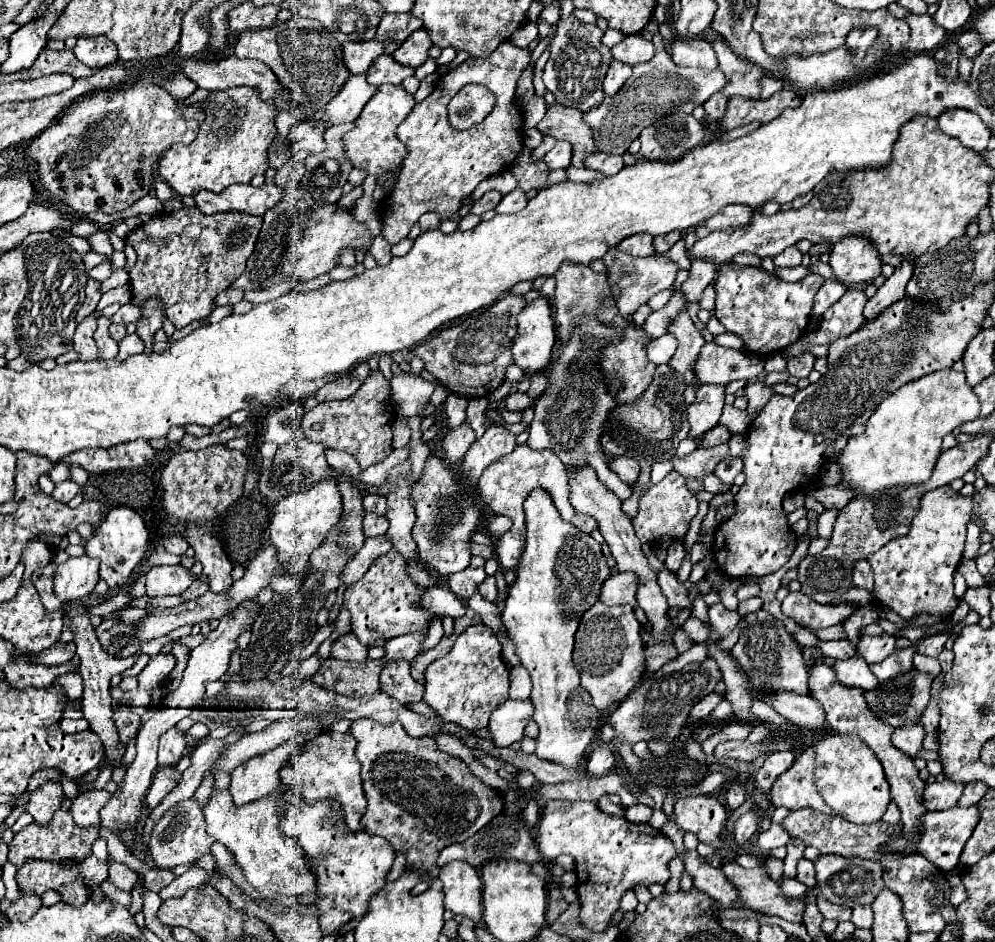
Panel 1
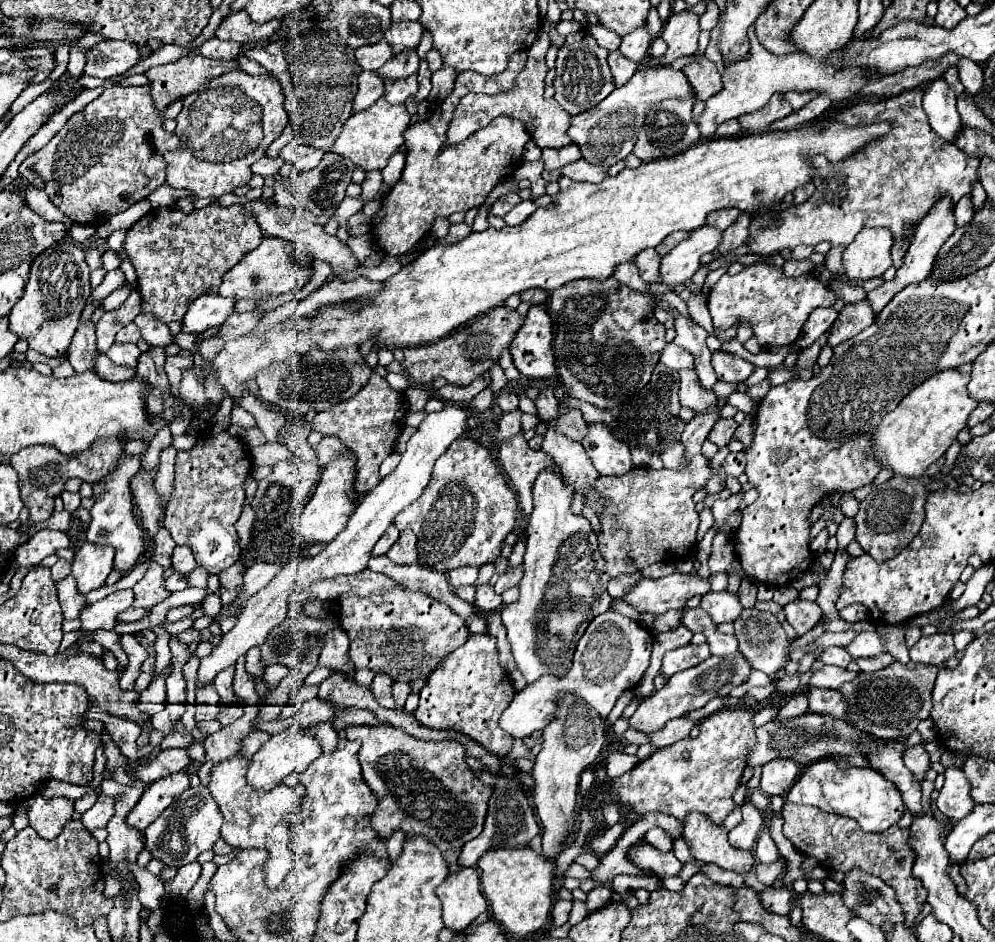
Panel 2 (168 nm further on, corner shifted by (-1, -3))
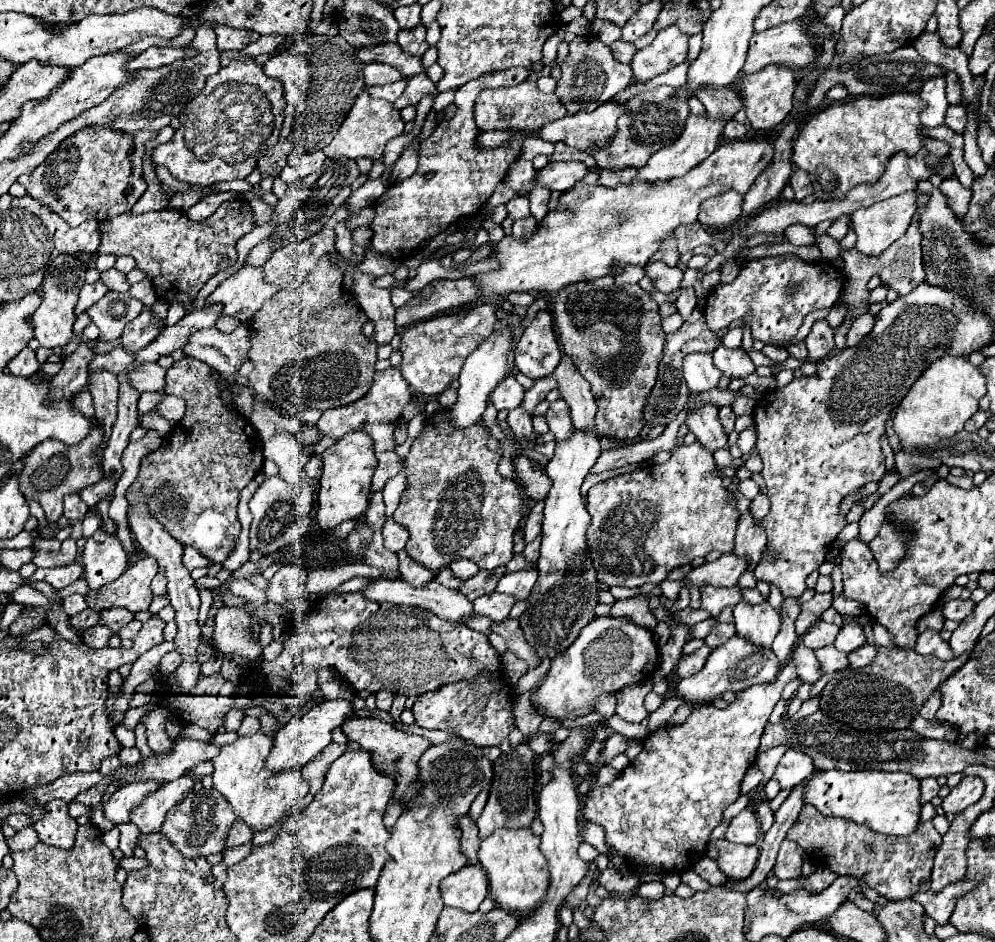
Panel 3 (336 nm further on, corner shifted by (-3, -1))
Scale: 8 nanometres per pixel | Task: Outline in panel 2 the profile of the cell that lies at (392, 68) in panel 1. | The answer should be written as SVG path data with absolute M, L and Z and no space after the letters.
M410 75L406 79L384 79L384 97L386 101L394 103L404 103L406 97L414 95L418 91L418 81L416 75Z

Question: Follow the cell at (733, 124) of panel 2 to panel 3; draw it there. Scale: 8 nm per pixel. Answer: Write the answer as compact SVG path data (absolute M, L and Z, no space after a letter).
M728 121L726 125L724 125L724 131L722 131L722 135L724 135L724 139L730 139L730 141L734 141L734 139L744 139L746 137L746 127L742 125L742 123L738 123L738 121Z

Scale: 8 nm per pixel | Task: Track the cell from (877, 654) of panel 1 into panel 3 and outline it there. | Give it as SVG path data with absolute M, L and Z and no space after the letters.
M846 623L840 633L836 635L836 641L834 641L834 647L844 651L844 653L852 653L854 649L862 647L864 645L864 629L858 625L858 623Z

